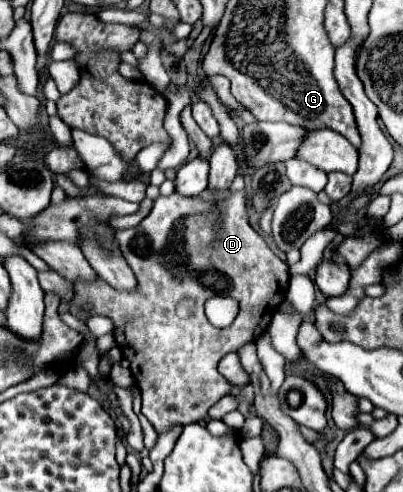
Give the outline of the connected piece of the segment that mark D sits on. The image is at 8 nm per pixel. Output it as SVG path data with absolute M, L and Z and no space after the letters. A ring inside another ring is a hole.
M205 189L195 197L183 197L179 193L157 197L147 219L137 227L117 231L117 243L139 281L137 293L117 293L101 279L97 279L97 285L75 285L77 297L71 313L83 321L91 315L105 315L115 321L115 341L131 363L131 373L143 397L141 413L153 423L157 433L175 423L197 423L207 417L211 405L231 393L233 385L219 373L217 365L227 353L253 341L245 340L245 329L252 329L248 330L250 333L257 329L258 320L267 317L267 311L271 313L283 303L289 283L289 265L285 259L277 257L267 241L251 227L245 191L231 189ZM215 295L239 299L239 315L231 327L217 329L207 321L205 301ZM85 301L93 305L89 313L81 313L77 309Z

